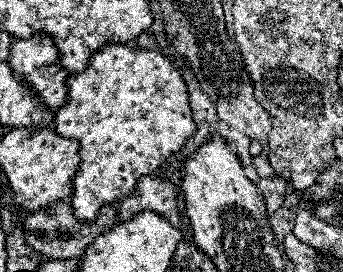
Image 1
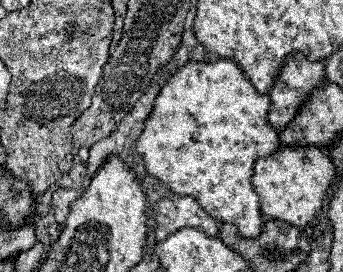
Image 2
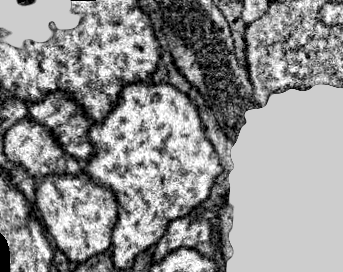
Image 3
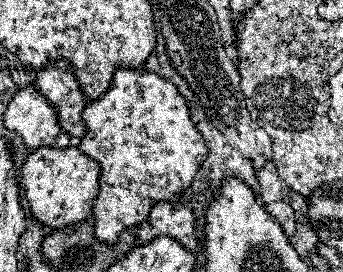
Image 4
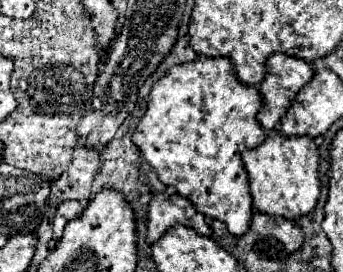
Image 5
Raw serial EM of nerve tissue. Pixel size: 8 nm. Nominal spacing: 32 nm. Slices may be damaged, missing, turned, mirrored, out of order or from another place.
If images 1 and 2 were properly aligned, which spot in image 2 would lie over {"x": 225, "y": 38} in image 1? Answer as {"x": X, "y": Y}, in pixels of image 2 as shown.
{"x": 120, "y": 47}

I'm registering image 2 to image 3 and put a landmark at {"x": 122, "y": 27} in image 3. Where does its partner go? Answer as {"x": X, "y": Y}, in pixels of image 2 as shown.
{"x": 222, "y": 0}

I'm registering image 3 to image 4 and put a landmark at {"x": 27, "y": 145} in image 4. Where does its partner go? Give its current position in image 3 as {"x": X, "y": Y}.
{"x": 34, "y": 171}

